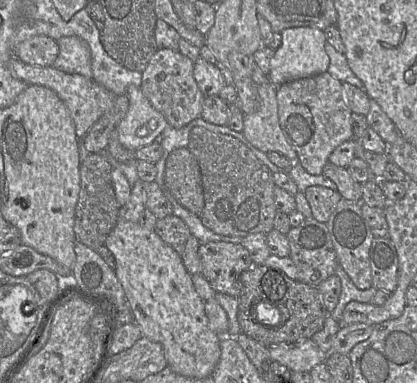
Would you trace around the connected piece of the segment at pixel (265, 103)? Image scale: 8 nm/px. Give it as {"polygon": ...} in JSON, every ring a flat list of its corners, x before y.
{"polygon":[[272,83,258,86,260,106,252,114,243,114,242,134,255,148,264,153,279,152,295,164,299,162,298,155,280,127,276,90]]}

